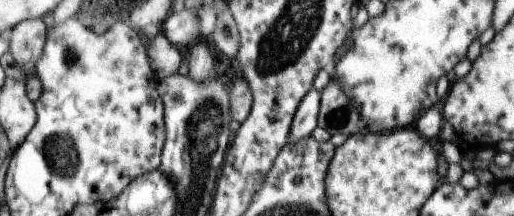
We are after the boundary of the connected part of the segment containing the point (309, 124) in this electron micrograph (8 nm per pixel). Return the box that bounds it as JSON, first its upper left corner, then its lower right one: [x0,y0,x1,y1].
[287,89,319,143]

